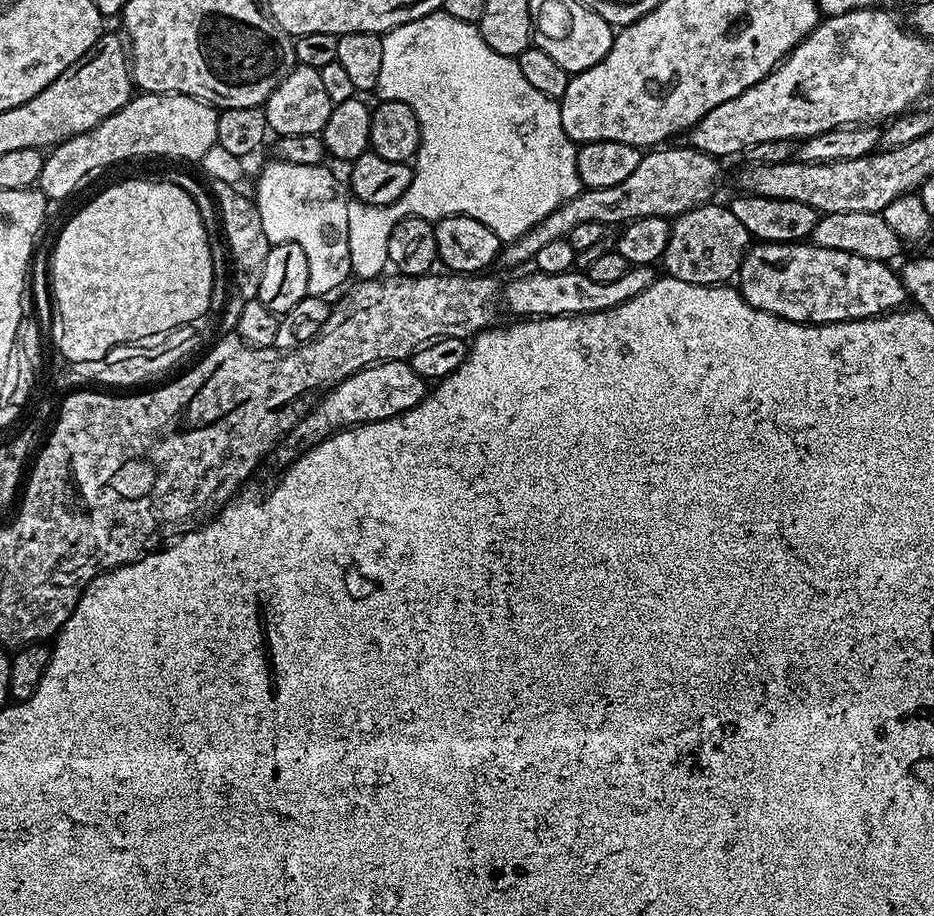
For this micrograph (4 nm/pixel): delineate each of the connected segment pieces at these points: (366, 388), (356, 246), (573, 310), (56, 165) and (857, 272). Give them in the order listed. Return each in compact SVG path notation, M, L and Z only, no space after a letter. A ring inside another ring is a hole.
M408 360L382 361L361 368L343 380L337 381L312 412L308 412L300 421L289 427L286 443L307 450L341 428L356 427L372 421L391 421L402 416L408 409L419 407L426 396L428 382L412 369Z
M277 159L276 164L265 163L258 173L254 199L262 218L262 230L266 230L269 245L294 242L302 246L306 262L310 266L308 291L311 295L327 297L353 272L360 280L379 277L388 268L385 209L368 206L363 209L368 223L368 236L348 240L348 204L336 185L336 176L319 164L290 164Z
M571 269L564 273L544 273L537 270L507 284L501 291L505 308L514 316L539 318L542 316L576 315L578 313L601 312L610 306L609 285L598 283L585 271Z
M145 92L133 95L128 104L122 106L122 110L110 114L110 118L102 121L97 128L91 128L88 132L72 136L68 140L61 140L45 155L42 174L38 181L40 192L49 202L64 200L67 196L75 194L76 187L91 172L96 172L99 168L108 168L119 160L132 160L135 156L173 156L176 160L203 161L206 150L217 144L217 115L217 109L209 101L199 100L196 96L183 96L177 92Z
M811 242L753 243L743 254L738 273L739 280L738 291L746 302L750 302L750 306L799 324L829 324L844 320L868 319L899 309L908 298L900 277L885 261L862 258L861 255L852 254L850 251L820 247Z

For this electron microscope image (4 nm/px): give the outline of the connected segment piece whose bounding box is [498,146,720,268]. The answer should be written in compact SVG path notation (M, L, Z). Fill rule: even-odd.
M656 146L645 151L638 162L638 170L634 170L623 182L618 182L618 186L584 188L573 200L567 200L560 208L547 213L543 217L544 224L536 224L529 232L522 233L516 244L503 245L498 257L499 263L504 263L508 268L516 268L527 260L529 263L542 246L560 237L567 237L568 232L578 226L578 222L622 226L629 220L651 216L675 218L691 208L709 203L713 199L716 179L720 176L720 168L716 165L719 164L717 157L707 156L691 146L668 147Z

